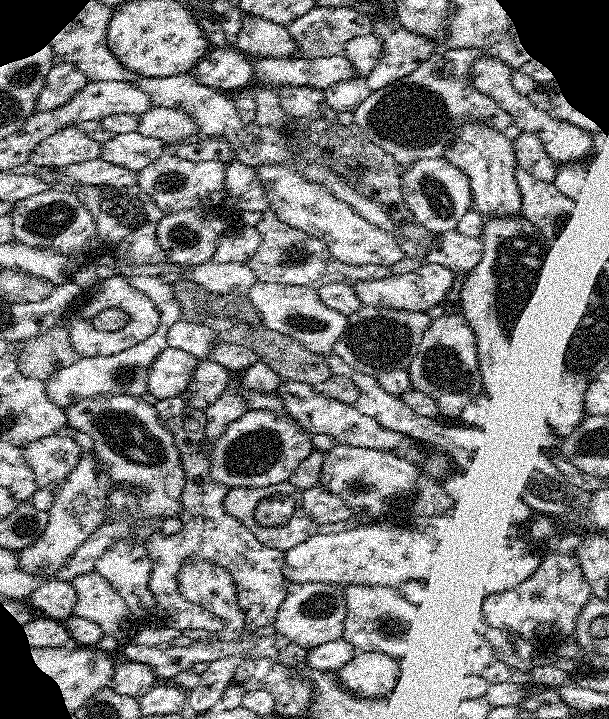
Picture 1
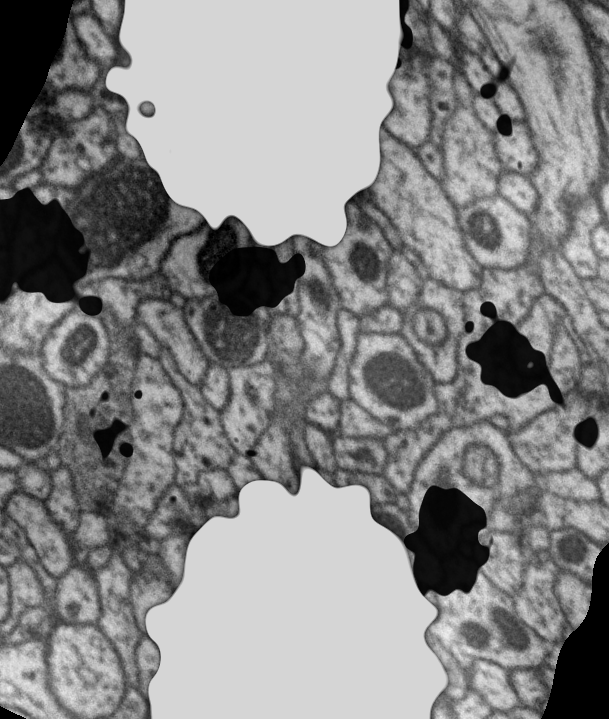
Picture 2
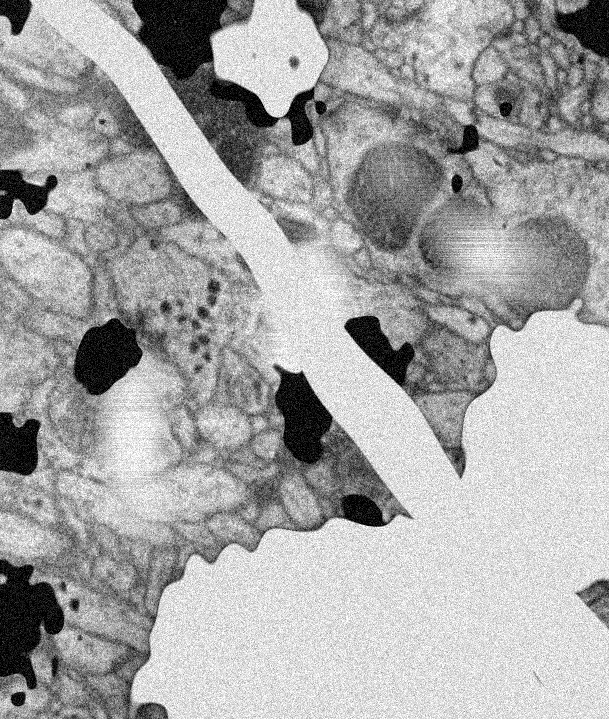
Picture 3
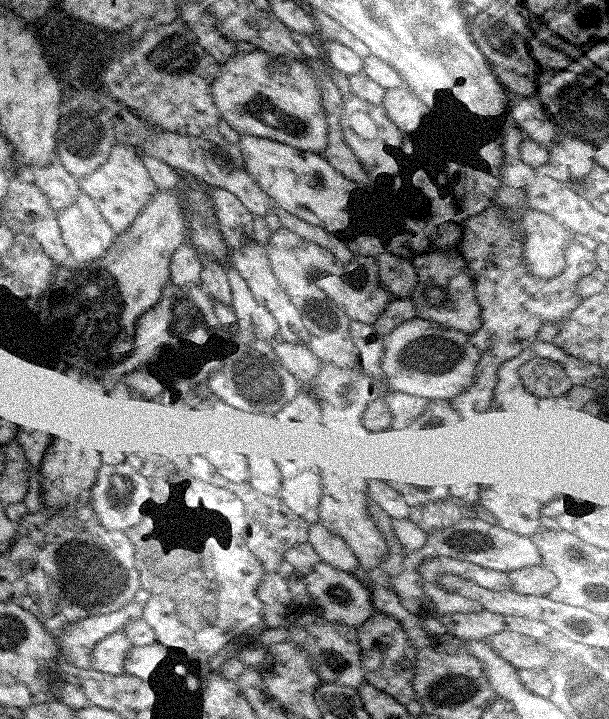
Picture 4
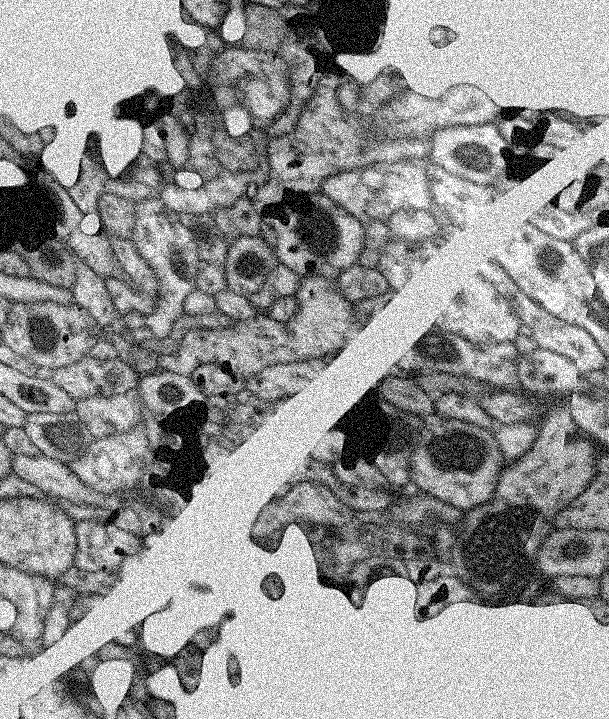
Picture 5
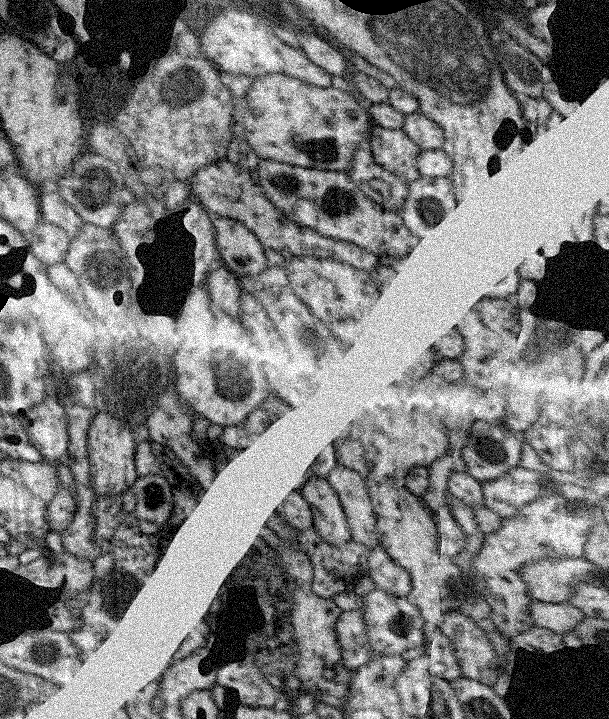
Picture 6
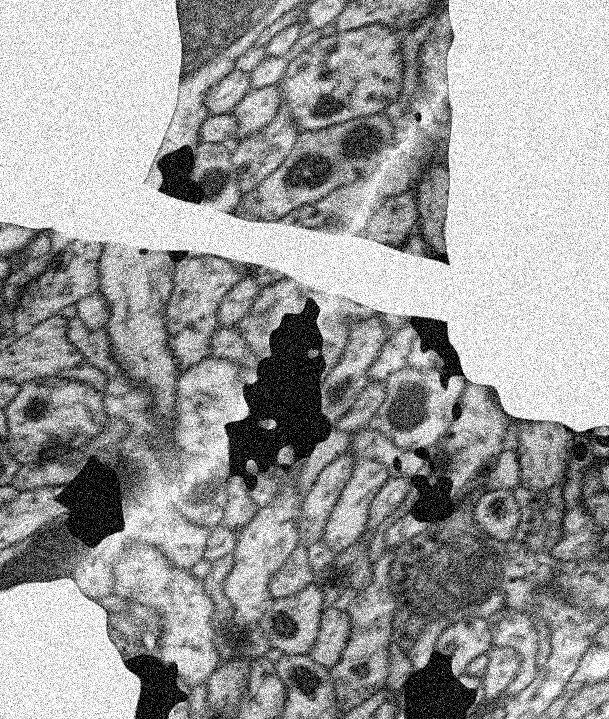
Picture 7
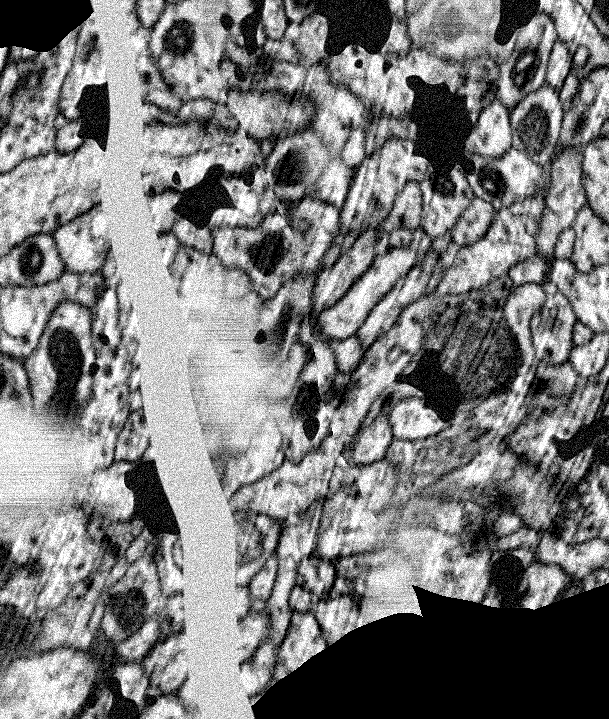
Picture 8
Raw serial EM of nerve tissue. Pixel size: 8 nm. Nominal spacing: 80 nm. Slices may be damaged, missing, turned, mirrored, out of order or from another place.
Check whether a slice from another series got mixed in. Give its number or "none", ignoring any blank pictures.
3

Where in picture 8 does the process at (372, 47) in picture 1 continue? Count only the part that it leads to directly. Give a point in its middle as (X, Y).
(590, 357)

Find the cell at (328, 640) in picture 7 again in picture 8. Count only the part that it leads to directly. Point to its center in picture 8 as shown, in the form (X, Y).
(475, 221)

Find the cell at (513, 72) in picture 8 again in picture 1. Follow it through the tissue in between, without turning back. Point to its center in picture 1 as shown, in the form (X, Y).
(94, 172)

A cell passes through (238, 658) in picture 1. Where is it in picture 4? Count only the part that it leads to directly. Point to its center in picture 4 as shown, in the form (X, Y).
(598, 181)

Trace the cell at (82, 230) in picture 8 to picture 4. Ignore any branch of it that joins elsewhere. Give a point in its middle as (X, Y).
(443, 269)

